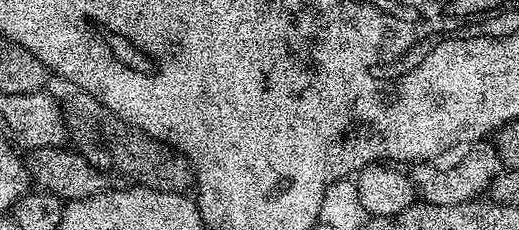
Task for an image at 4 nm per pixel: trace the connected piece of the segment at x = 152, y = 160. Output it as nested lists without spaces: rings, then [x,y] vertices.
[[[84,96],[82,98],[83,105],[75,105],[70,110],[66,110],[66,123],[69,126],[70,140],[77,146],[78,152],[89,155],[90,161],[99,166],[104,173],[113,173],[120,178],[126,179],[128,182],[138,183],[144,189],[156,189],[157,191],[165,191],[166,193],[186,194],[187,188],[194,186],[197,181],[195,166],[191,160],[179,152],[160,141],[158,137],[151,137],[145,131],[141,131],[135,125],[123,120],[113,111],[109,111],[109,107],[105,107],[105,103],[95,100],[93,97]]]

